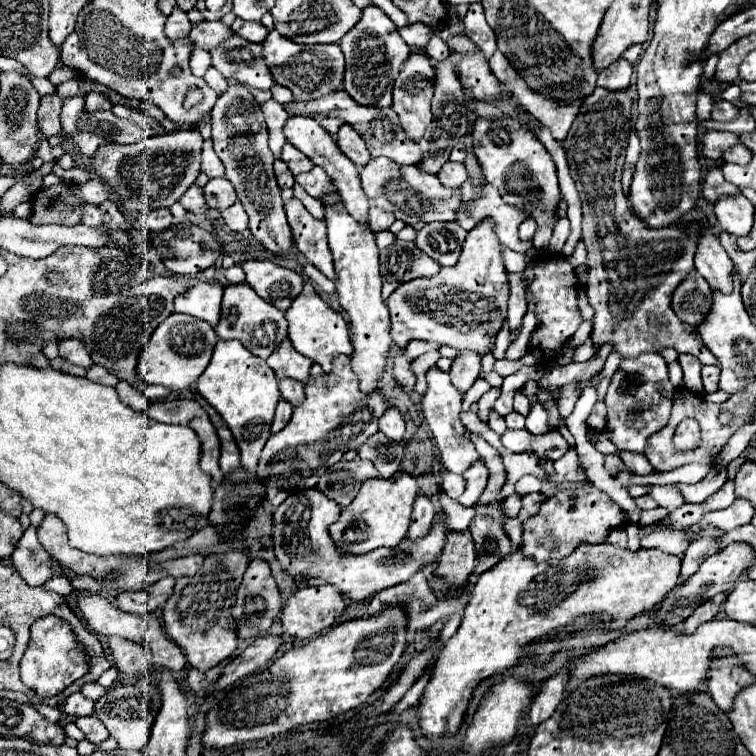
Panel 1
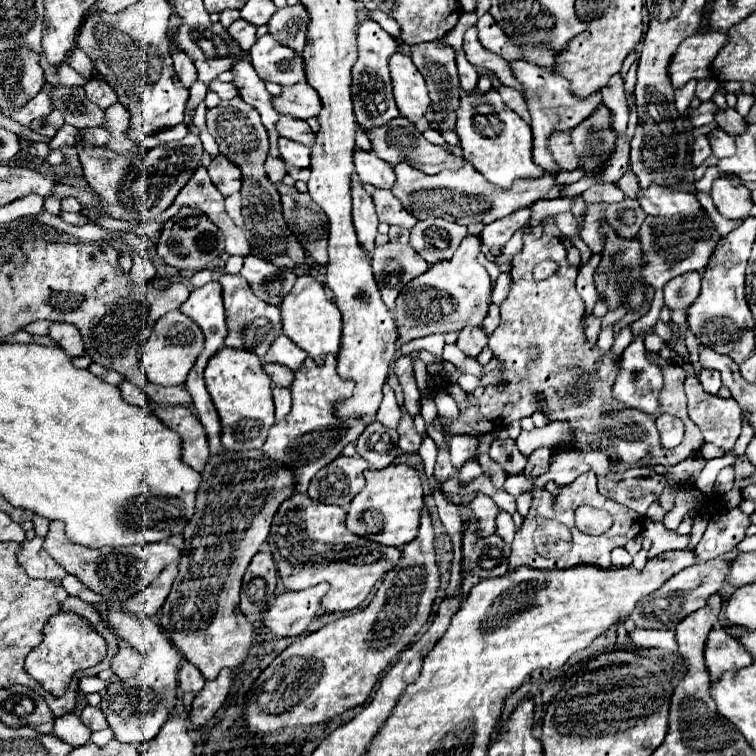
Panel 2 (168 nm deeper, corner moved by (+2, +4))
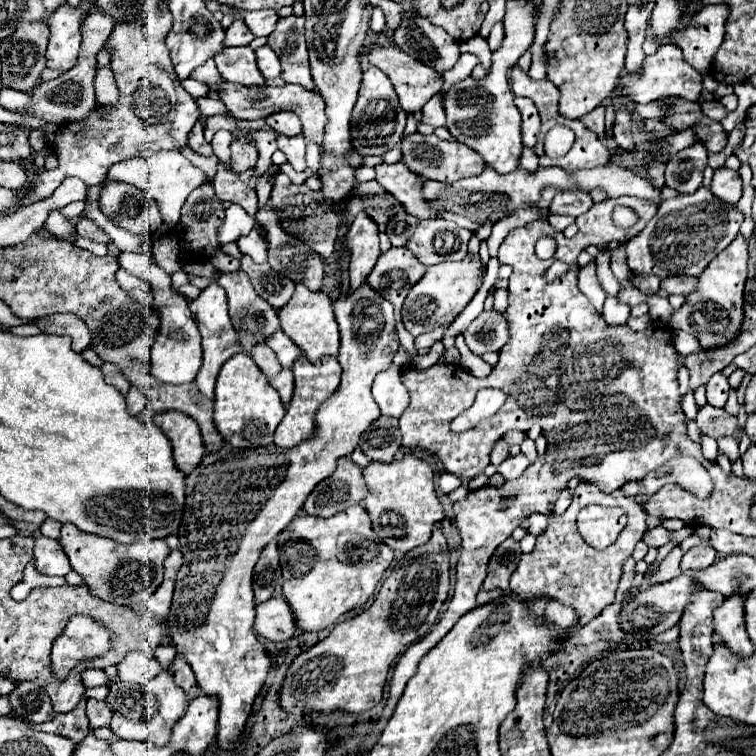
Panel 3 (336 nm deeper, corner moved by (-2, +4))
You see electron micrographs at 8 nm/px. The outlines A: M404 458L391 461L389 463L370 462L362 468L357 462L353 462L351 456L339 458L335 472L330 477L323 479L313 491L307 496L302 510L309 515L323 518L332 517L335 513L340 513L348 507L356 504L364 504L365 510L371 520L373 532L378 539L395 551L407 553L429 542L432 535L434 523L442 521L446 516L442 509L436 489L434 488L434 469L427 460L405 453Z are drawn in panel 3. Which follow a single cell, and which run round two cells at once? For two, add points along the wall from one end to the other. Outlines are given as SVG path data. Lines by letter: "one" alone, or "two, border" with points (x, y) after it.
A: two, border (362, 468), (361, 474), (367, 488), (363, 502)

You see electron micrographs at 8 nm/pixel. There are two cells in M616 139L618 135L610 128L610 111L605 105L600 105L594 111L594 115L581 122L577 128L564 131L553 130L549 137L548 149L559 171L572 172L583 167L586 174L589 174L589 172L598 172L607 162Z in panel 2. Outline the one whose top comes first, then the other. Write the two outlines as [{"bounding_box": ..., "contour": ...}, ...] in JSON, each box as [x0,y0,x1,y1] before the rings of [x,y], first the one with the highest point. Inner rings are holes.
[{"bounding_box":[571,105,618,174],"contour":[[[600,105],[593,116],[571,130],[571,143],[586,174],[602,168],[616,139],[618,135],[610,128],[610,111],[605,105]]]},{"bounding_box":[548,130,580,172],"contour":[[[553,130],[549,137],[548,149],[559,171],[572,172],[580,167],[580,157],[571,143],[571,130]]]}]

